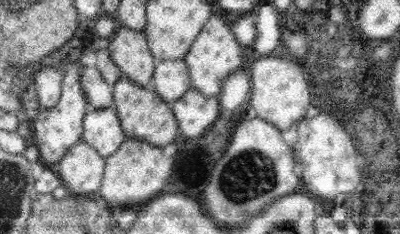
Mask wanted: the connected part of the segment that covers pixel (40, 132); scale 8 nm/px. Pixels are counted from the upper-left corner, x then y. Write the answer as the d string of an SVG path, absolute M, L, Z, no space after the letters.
M77 61L73 67L67 69L67 73L64 73L62 97L57 106L43 110L36 120L30 123L31 137L37 146L38 158L45 161L45 166L55 162L60 163L65 154L83 140L85 118L92 109L92 105L89 104L89 97L83 89L83 79L81 78L83 78L83 64L81 61Z

